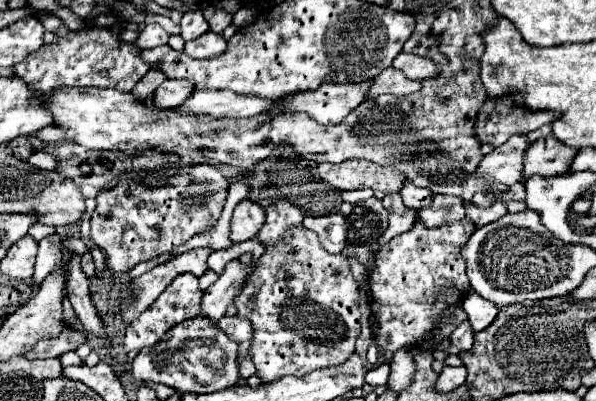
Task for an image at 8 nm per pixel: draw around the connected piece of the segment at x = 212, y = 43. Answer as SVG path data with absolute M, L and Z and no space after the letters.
M206 32L196 40L186 42L184 52L190 58L214 58L218 54L222 54L226 50L226 40L222 34L214 34L214 32Z

